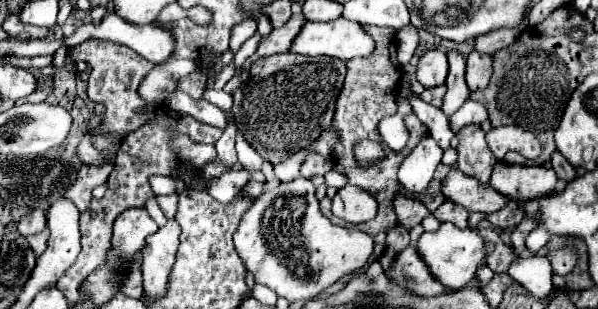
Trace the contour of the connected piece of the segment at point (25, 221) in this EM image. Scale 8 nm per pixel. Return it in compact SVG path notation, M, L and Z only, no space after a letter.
M34 210L34 212L26 214L26 216L22 216L20 222L18 222L18 232L22 236L38 234L44 228L46 228L46 212L42 212L42 210Z

